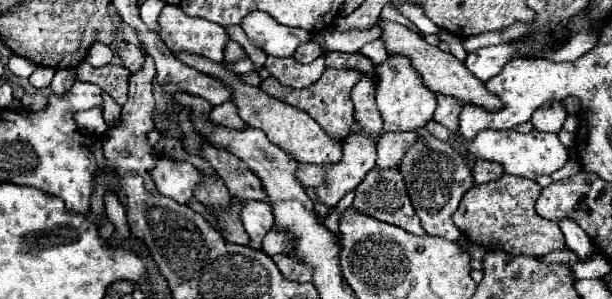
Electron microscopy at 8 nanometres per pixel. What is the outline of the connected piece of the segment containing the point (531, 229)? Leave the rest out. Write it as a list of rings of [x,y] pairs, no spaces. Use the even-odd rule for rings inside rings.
[[[502,175],[498,181],[474,185],[460,201],[454,213],[454,223],[472,243],[486,245],[488,251],[504,251],[510,255],[548,255],[564,249],[564,235],[556,221],[538,217],[534,203],[540,197],[542,187],[528,177]],[[520,185],[520,187],[516,187]]]

